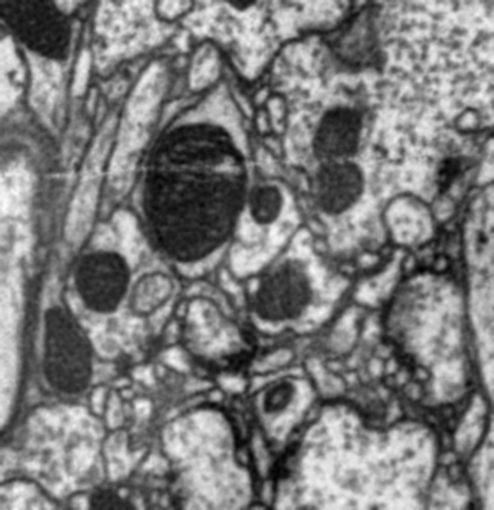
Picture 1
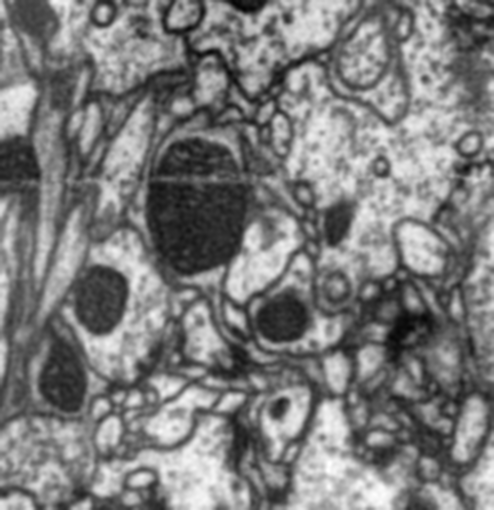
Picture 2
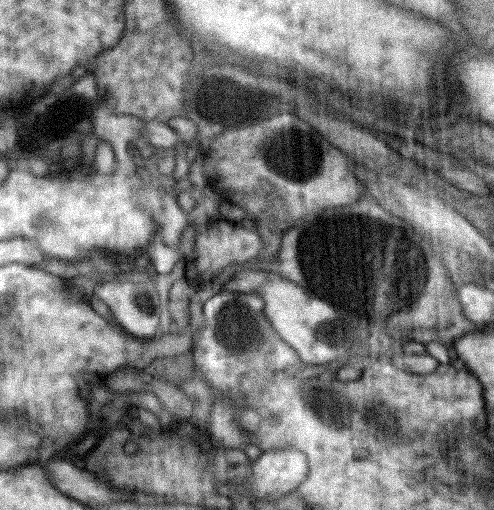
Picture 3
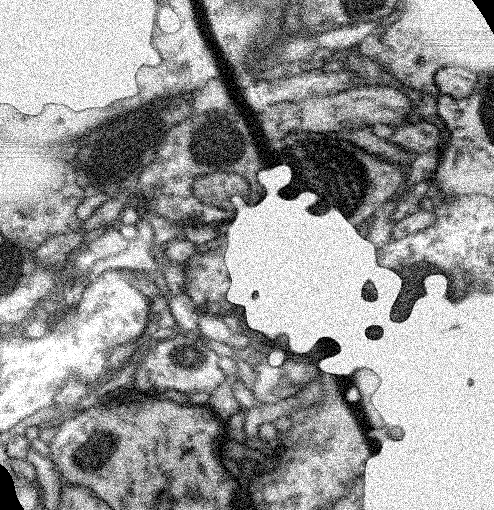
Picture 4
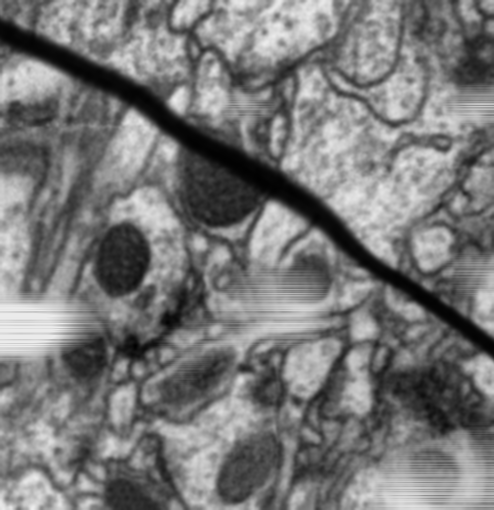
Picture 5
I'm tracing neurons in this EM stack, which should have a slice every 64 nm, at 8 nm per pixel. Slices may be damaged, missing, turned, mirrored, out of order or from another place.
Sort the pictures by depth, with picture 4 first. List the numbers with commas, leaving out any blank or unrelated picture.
4, 1, 3, 2, 5

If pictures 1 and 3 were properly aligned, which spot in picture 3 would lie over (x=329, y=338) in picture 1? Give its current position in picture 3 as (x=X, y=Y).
(x=188, y=364)

